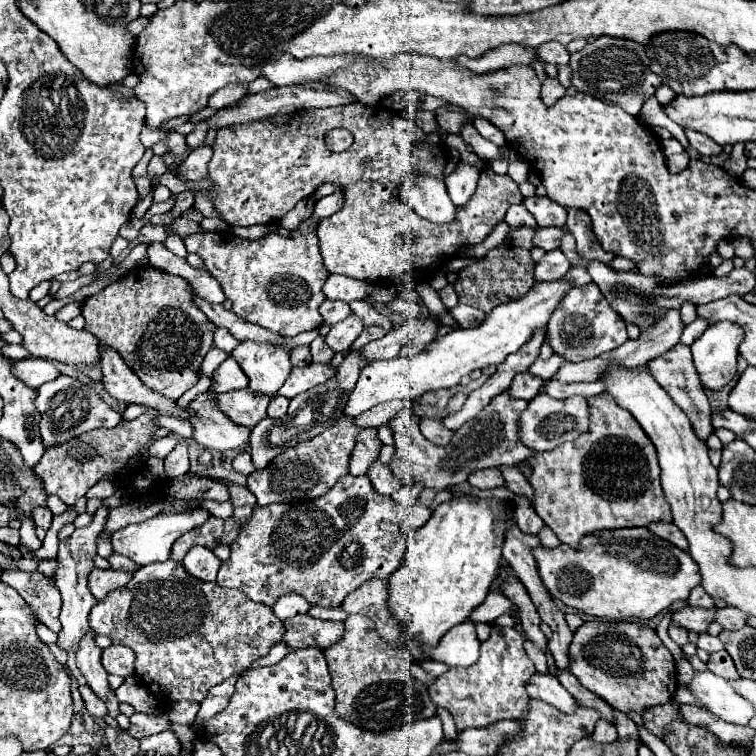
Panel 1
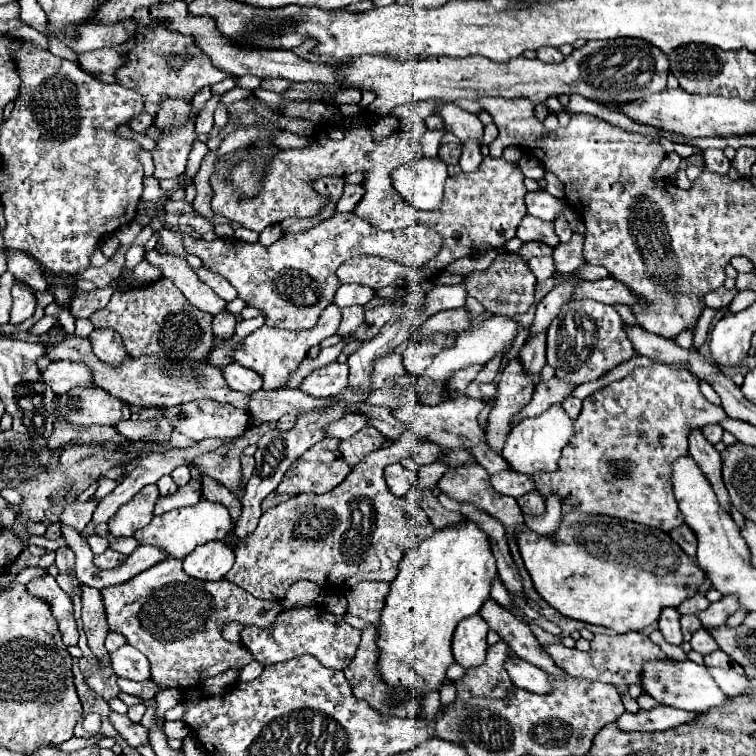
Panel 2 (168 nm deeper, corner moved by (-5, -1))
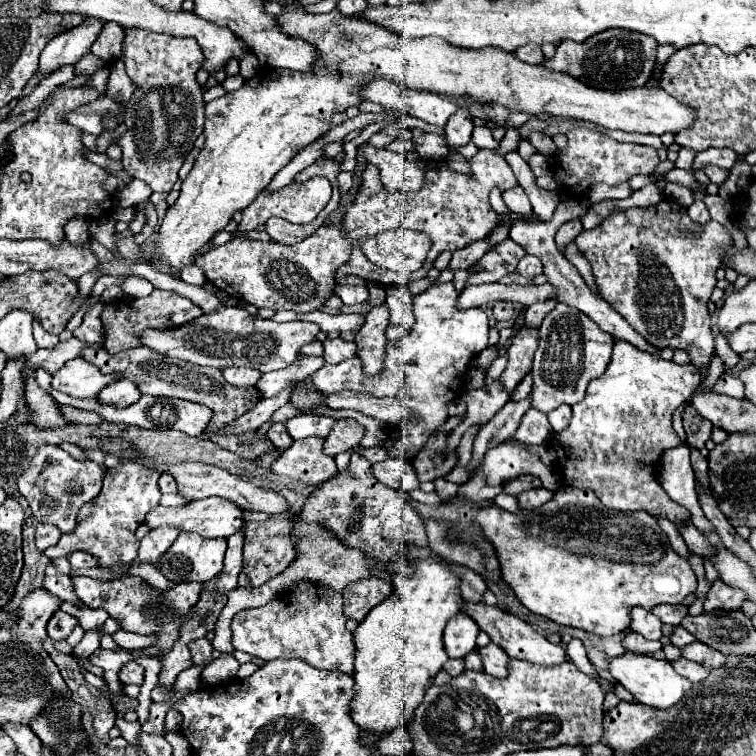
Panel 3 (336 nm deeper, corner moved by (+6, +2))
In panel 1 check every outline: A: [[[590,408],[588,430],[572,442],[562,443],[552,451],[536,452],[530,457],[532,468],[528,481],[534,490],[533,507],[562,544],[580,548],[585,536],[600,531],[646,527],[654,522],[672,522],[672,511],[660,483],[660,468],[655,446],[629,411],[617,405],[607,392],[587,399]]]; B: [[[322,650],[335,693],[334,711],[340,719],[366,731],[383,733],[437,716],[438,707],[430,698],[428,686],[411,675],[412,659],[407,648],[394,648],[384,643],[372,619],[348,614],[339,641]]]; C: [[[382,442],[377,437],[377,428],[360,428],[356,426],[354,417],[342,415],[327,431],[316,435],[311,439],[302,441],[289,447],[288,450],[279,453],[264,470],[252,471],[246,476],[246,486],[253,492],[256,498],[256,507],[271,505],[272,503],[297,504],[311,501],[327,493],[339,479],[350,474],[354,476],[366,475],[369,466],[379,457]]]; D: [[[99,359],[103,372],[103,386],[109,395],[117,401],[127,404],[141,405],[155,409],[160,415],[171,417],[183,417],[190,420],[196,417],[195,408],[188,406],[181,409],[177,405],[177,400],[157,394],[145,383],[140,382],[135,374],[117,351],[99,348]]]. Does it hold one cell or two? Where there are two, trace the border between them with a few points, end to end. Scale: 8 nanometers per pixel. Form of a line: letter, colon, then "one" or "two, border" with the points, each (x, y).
A: one
B: one
C: two, border (362, 428), (356, 435), (356, 441), (350, 452), (348, 462), (349, 473)
D: one

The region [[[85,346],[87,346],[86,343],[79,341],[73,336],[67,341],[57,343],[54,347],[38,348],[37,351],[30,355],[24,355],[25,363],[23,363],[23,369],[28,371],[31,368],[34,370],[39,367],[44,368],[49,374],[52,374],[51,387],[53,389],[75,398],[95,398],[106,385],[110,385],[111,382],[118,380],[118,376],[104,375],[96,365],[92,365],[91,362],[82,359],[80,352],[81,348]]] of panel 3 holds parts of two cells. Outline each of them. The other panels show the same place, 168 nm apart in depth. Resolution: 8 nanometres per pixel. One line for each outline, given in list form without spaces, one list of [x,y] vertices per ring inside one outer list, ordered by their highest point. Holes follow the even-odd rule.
[[[74,336],[67,341],[62,341],[51,348],[38,348],[30,355],[24,355],[24,371],[31,368],[36,370],[39,367],[44,368],[49,374],[58,371],[66,361],[80,357],[81,348],[87,346],[83,341],[79,341]]]
[[[82,357],[66,361],[52,374],[51,387],[65,395],[80,398],[95,398],[101,389],[118,380],[117,375],[109,376],[100,372],[96,365]]]

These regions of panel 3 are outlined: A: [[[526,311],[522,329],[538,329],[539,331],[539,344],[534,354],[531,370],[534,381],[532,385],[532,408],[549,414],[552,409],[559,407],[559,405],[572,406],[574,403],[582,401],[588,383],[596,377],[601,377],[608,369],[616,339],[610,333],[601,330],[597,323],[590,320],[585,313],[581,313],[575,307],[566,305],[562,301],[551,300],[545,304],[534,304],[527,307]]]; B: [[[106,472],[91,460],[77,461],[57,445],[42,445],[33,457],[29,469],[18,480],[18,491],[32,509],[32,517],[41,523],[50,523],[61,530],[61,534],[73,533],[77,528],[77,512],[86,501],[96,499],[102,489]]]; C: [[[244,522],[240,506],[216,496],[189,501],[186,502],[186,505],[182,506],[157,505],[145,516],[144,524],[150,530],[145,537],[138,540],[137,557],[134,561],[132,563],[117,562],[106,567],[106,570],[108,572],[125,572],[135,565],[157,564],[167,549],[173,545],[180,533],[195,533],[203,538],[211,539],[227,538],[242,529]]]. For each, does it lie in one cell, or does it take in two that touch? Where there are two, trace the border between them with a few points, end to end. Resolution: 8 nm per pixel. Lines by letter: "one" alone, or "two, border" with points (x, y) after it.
A: two, border (556, 302), (553, 308), (543, 317), (538, 328)
B: one
C: two, border (150, 530), (160, 526), (168, 526), (174, 527), (180, 532)

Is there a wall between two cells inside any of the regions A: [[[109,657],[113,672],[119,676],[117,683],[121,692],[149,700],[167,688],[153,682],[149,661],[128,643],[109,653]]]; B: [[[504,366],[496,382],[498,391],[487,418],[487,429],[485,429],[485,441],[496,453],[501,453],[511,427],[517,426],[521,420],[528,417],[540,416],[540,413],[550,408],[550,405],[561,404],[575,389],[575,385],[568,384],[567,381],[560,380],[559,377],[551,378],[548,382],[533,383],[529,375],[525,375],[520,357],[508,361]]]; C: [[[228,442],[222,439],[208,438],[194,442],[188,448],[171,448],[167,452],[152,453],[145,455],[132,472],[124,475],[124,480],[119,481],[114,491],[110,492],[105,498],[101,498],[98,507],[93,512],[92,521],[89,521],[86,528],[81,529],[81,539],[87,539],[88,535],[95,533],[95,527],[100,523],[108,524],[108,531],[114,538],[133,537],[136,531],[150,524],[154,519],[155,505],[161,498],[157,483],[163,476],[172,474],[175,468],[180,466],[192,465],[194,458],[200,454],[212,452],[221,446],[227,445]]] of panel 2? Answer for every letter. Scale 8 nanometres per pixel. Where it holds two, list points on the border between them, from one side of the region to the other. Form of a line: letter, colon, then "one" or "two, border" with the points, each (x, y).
A: two, border (119, 677), (131, 680), (150, 679)
B: two, border (535, 383), (531, 398), (510, 421), (511, 426)
C: two, border (156, 483), (144, 485), (107, 522)

